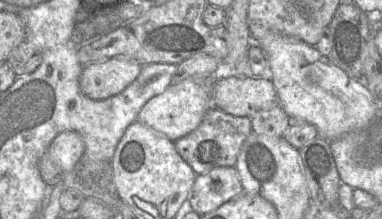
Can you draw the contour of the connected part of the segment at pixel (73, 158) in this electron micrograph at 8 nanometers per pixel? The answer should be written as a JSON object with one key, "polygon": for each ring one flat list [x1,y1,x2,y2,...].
{"polygon":[[66,130,52,141,49,151,63,173,71,171,85,152,84,140,80,133]]}

